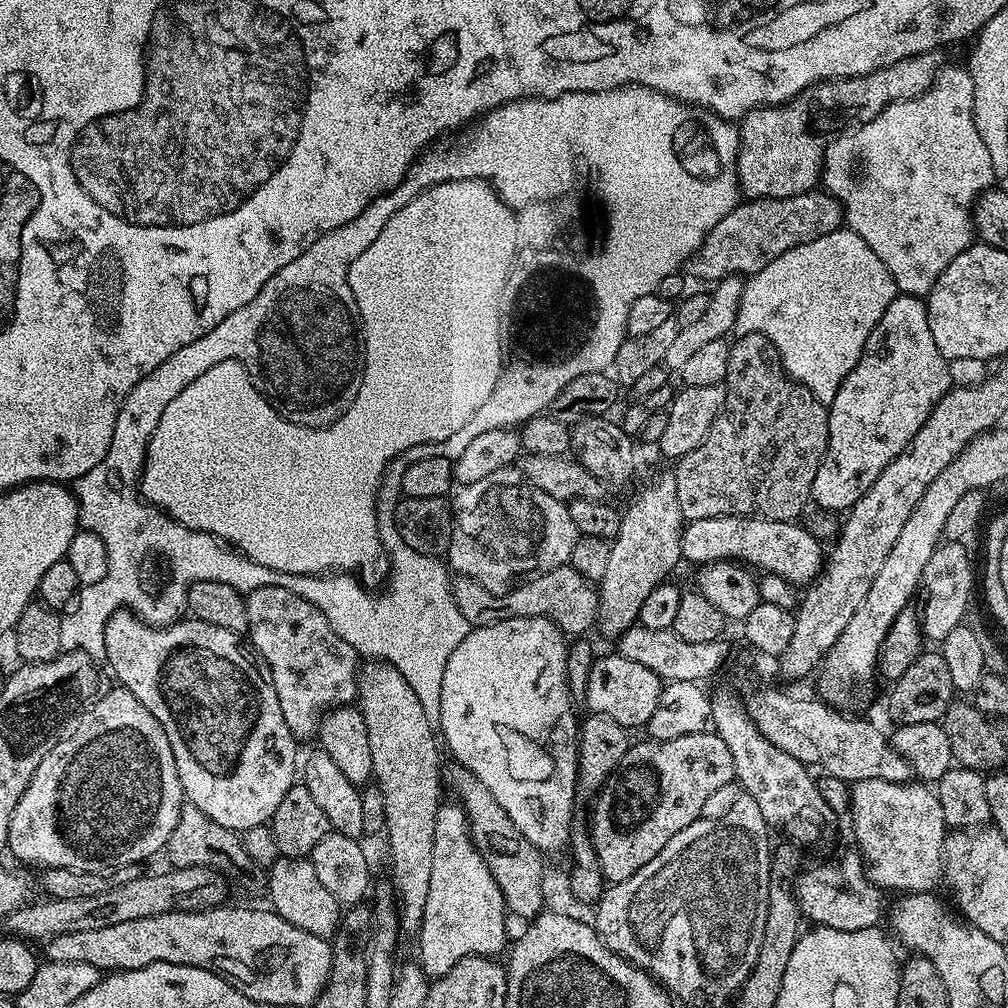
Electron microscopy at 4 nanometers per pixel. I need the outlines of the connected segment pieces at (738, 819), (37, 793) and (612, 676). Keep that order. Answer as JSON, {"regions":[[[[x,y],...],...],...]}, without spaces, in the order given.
{"regions":[[[[742,794],[735,802],[734,806],[722,818],[713,820],[699,819],[694,821],[686,830],[678,830],[662,850],[658,850],[657,856],[650,858],[638,874],[634,874],[630,879],[623,880],[617,884],[608,884],[599,900],[595,901],[596,920],[594,927],[605,946],[611,952],[616,952],[637,968],[648,973],[658,984],[664,985],[665,989],[677,1001],[685,1000],[688,1004],[704,1004],[707,1000],[724,1000],[739,992],[740,987],[746,982],[746,978],[751,974],[754,962],[758,958],[758,950],[762,946],[762,934],[766,930],[766,914],[768,913],[768,895],[770,894],[770,882],[773,878],[772,862],[774,859],[773,849],[768,849],[768,832],[770,826],[762,818],[762,810],[758,810],[758,802],[746,794]]],[[[122,686],[115,687],[109,692],[107,689],[95,703],[89,706],[76,721],[75,726],[54,745],[50,754],[42,758],[38,770],[34,770],[30,778],[30,786],[26,786],[22,798],[18,798],[18,806],[14,806],[14,814],[10,818],[7,851],[13,852],[21,860],[17,860],[21,865],[40,864],[41,869],[65,868],[79,872],[95,872],[105,870],[104,868],[120,868],[123,864],[140,864],[143,860],[150,859],[155,852],[163,853],[167,849],[170,834],[174,834],[174,826],[178,826],[180,810],[186,803],[178,778],[178,766],[174,762],[174,750],[170,750],[170,738],[166,738],[166,730],[162,730],[158,718],[154,718],[154,714],[150,714],[150,710],[142,706],[142,702],[138,702],[138,698],[130,694],[130,690]]],[[[617,654],[611,656],[597,655],[590,670],[590,680],[586,682],[586,694],[583,703],[588,712],[606,714],[614,718],[623,728],[643,729],[654,714],[654,706],[658,706],[658,698],[662,687],[662,679],[649,667],[632,662]]]]}

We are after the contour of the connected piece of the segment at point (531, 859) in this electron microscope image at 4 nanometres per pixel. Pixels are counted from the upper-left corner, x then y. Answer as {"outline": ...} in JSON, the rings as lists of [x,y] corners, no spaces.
{"outline":[[[459,766],[445,767],[442,772],[442,780],[452,792],[457,792],[458,803],[464,809],[468,819],[468,832],[477,850],[482,854],[490,874],[494,876],[494,882],[498,884],[498,890],[502,890],[505,909],[512,912],[523,922],[531,922],[545,911],[544,904],[544,860],[545,857],[532,845],[526,842],[526,838],[510,822],[510,814],[498,806],[496,799],[470,774],[465,768]]]}

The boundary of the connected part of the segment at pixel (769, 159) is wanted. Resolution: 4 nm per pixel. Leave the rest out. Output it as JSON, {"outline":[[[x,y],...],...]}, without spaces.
{"outline":[[[940,50],[923,52],[865,76],[815,84],[787,104],[752,108],[738,124],[739,148],[734,153],[734,171],[739,191],[745,192],[745,197],[762,200],[790,198],[813,191],[821,183],[824,150],[834,134],[878,118],[880,111],[894,102],[922,94],[940,73],[944,55]]]}

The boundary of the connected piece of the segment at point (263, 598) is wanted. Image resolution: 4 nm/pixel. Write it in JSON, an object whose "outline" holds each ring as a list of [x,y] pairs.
{"outline":[[[262,586],[247,593],[246,618],[248,619],[247,639],[257,656],[270,670],[274,682],[274,694],[278,694],[278,706],[282,706],[282,718],[290,726],[290,734],[298,742],[304,742],[320,731],[320,718],[325,712],[351,705],[356,700],[356,677],[358,675],[358,653],[350,642],[338,638],[326,622],[326,614],[318,610],[306,598],[282,590],[282,586]]]}

